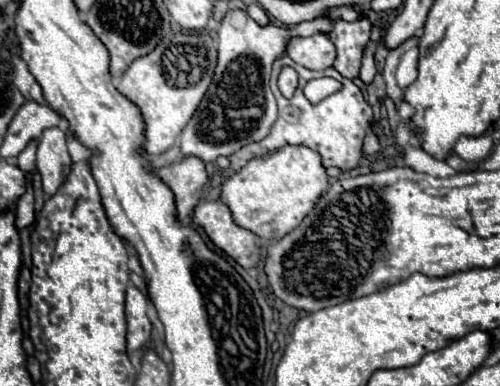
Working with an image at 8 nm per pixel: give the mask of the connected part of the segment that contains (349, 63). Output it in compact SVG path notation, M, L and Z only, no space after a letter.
M367 17L347 23L347 21L337 21L335 29L331 33L331 41L337 47L337 59L335 59L335 69L347 77L347 79L357 79L359 77L359 67L361 67L361 57L363 49L371 37L371 23Z

